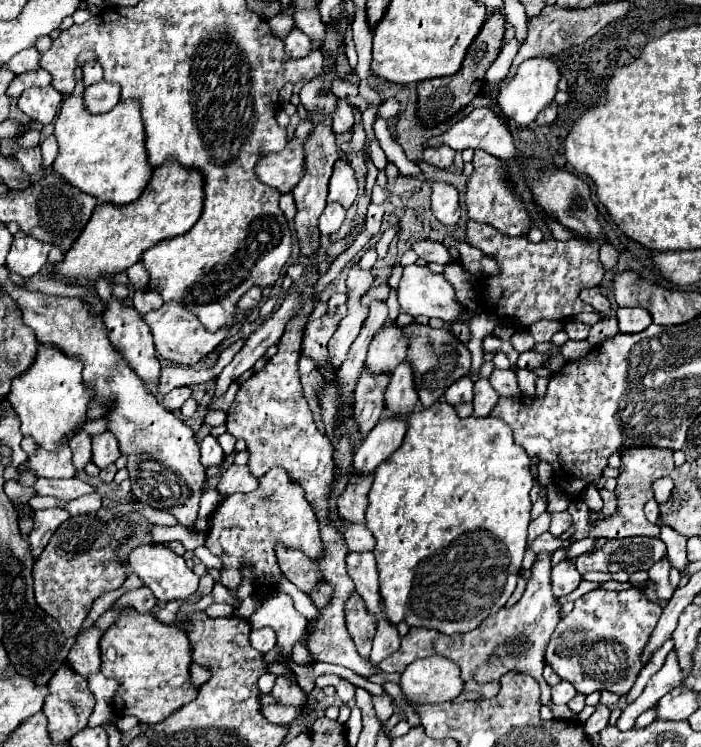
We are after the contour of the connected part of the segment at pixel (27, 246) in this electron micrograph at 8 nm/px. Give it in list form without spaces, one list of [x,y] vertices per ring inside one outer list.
[[[19,230],[13,236],[13,244],[7,254],[7,268],[23,278],[29,278],[47,264],[49,250],[51,250],[51,244],[35,240]]]

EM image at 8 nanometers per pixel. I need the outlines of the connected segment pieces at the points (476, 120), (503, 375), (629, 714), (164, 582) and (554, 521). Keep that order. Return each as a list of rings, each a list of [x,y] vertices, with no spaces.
[[[475,108],[465,118],[455,122],[447,132],[443,132],[439,136],[433,136],[433,138],[423,142],[425,148],[429,148],[429,146],[443,146],[443,144],[453,148],[453,150],[459,150],[459,152],[465,150],[465,148],[473,148],[473,150],[481,148],[487,154],[491,154],[495,158],[501,158],[501,160],[507,160],[507,162],[517,158],[517,148],[515,148],[515,142],[513,142],[513,136],[511,136],[509,128],[503,124],[503,120],[491,108]]]
[[[495,368],[493,374],[489,376],[489,382],[497,390],[499,396],[505,396],[505,398],[521,396],[521,390],[517,384],[517,374],[513,370],[497,370]]]
[[[671,650],[667,654],[667,660],[665,660],[663,668],[649,680],[643,694],[621,712],[621,716],[617,720],[617,728],[619,730],[631,730],[637,716],[641,716],[649,708],[653,708],[667,692],[671,692],[673,688],[677,688],[681,684],[679,678],[681,678],[679,660],[675,658],[675,650]]]
[[[165,544],[137,546],[127,556],[127,566],[143,580],[147,588],[151,588],[157,600],[185,600],[187,596],[191,596],[191,592],[197,590],[199,584],[199,576],[185,564],[185,558],[171,552],[171,548],[167,548]]]
[[[565,510],[565,512],[553,512],[553,514],[551,514],[551,528],[549,528],[549,532],[551,532],[555,538],[559,538],[569,526],[571,526],[571,516],[569,516],[567,510]]]

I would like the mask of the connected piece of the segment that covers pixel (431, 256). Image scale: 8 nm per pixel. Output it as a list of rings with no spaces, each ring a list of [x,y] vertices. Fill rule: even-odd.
[[[429,238],[417,240],[413,244],[413,250],[419,254],[419,258],[423,258],[427,262],[437,262],[437,264],[451,262],[451,256],[449,256],[447,248],[441,242],[437,242],[437,240],[429,240]]]

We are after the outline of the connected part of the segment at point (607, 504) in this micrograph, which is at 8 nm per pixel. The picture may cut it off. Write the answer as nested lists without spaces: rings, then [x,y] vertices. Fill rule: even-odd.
[[[601,488],[599,494],[601,494],[601,498],[603,498],[603,508],[601,508],[597,514],[599,514],[599,516],[609,516],[609,514],[613,514],[613,512],[617,510],[615,494],[609,492],[609,490],[605,490],[605,488]]]

